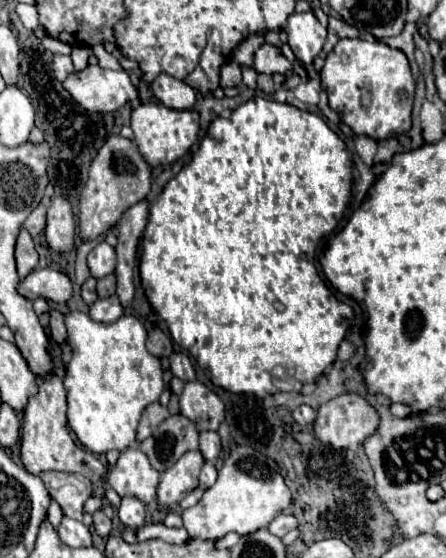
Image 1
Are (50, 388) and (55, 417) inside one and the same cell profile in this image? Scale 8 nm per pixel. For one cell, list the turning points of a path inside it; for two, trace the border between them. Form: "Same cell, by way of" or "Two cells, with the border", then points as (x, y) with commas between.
Same cell, by way of (54, 403)

